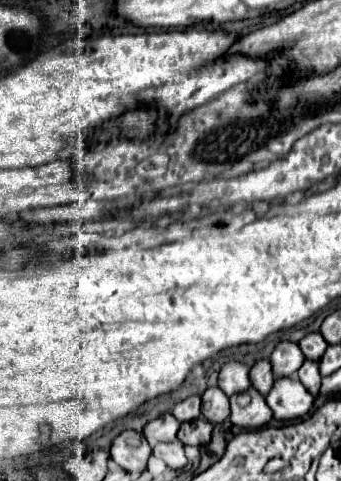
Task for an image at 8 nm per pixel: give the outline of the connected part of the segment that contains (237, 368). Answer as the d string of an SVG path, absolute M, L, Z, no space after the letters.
M231 361L231 363L223 365L223 369L219 373L219 389L227 397L237 395L237 393L243 393L249 387L251 387L249 367L245 367L243 363L237 363L237 361Z

